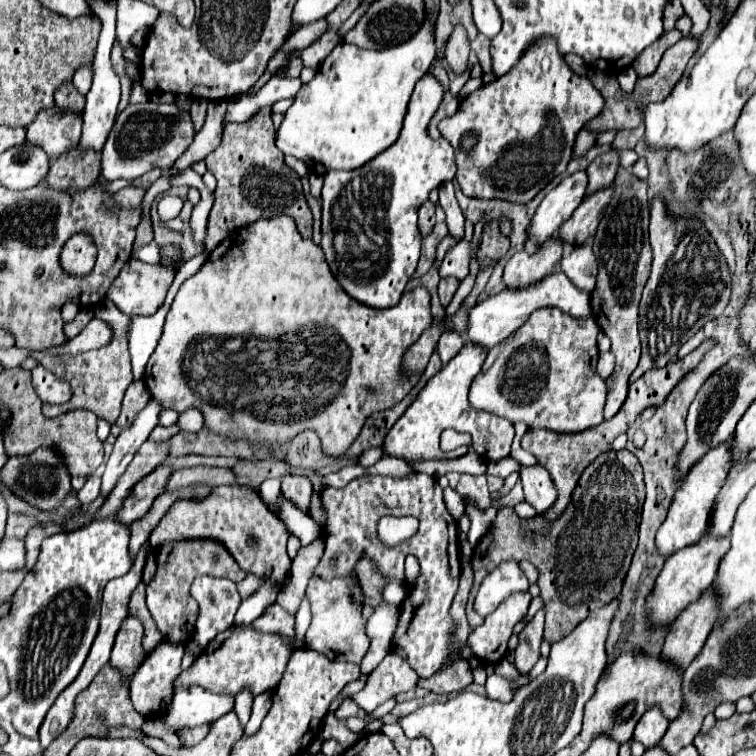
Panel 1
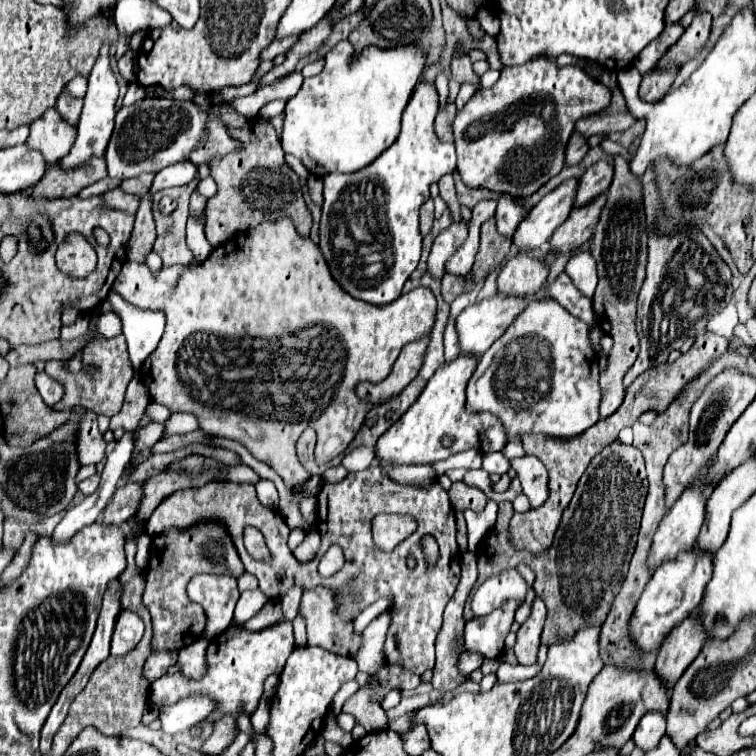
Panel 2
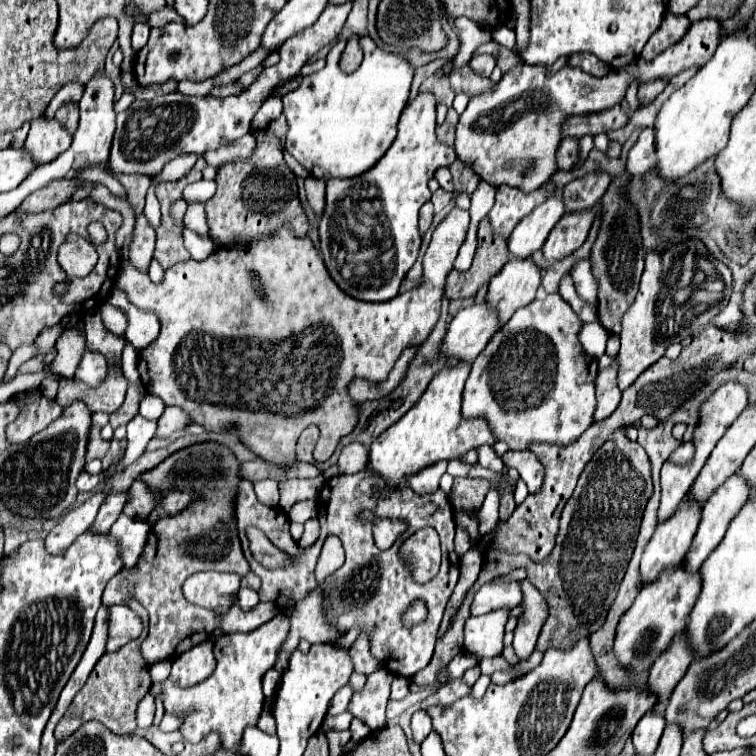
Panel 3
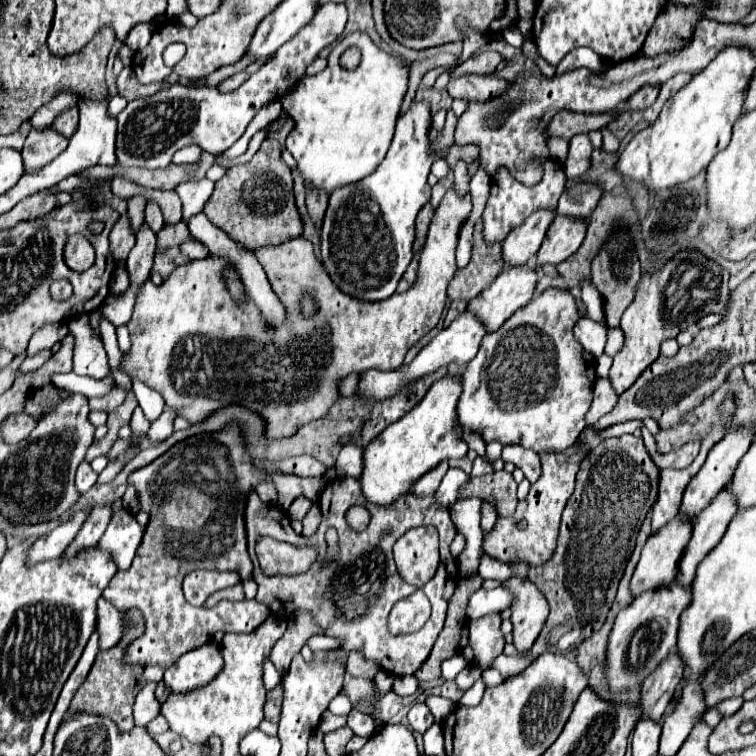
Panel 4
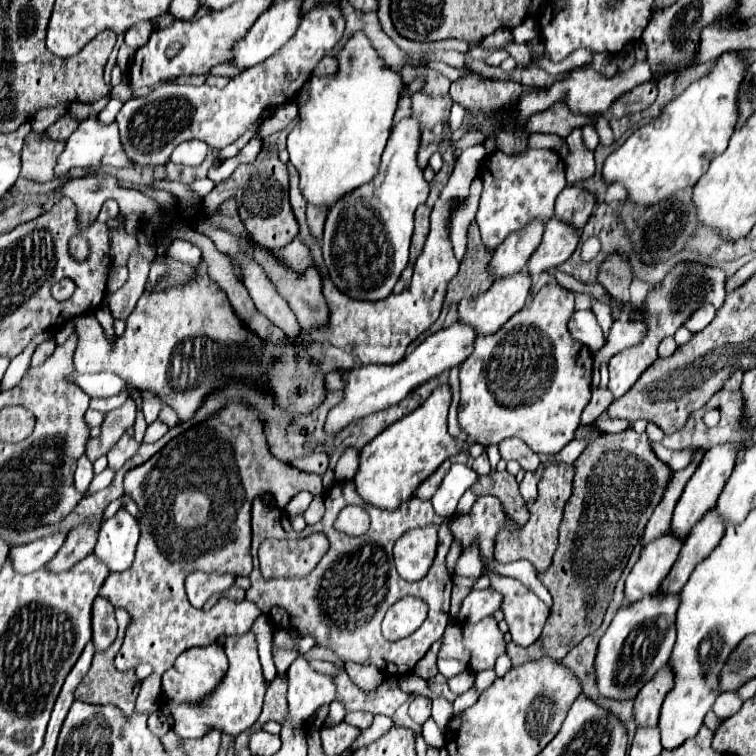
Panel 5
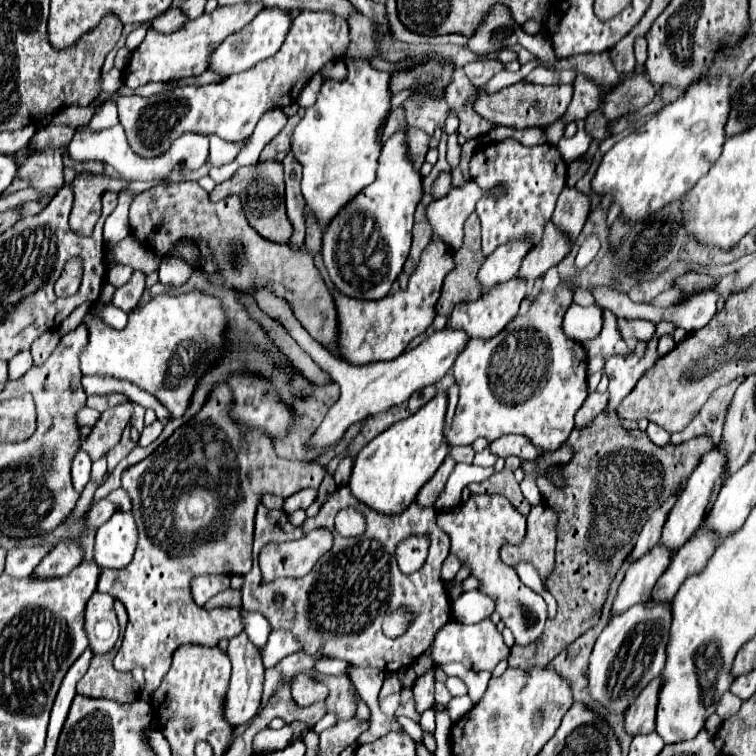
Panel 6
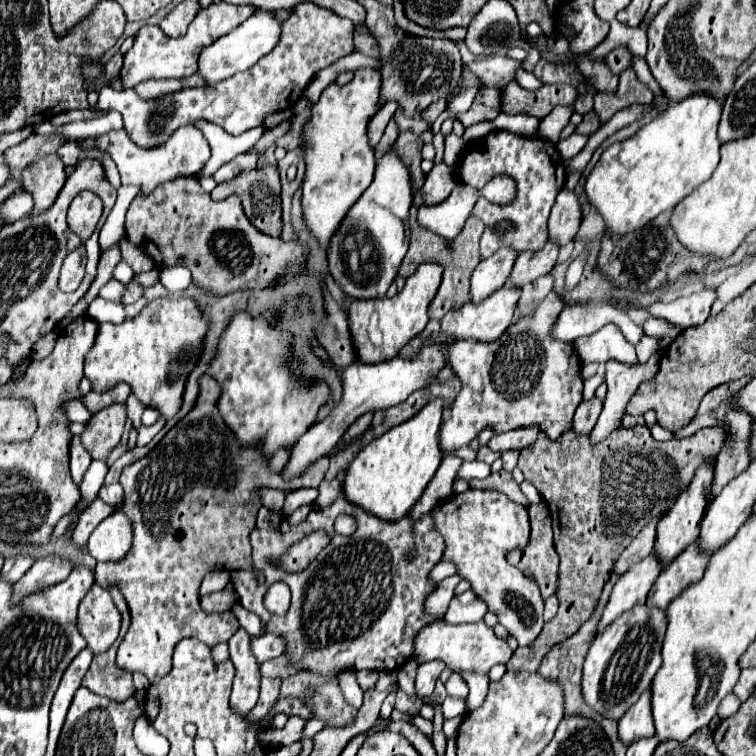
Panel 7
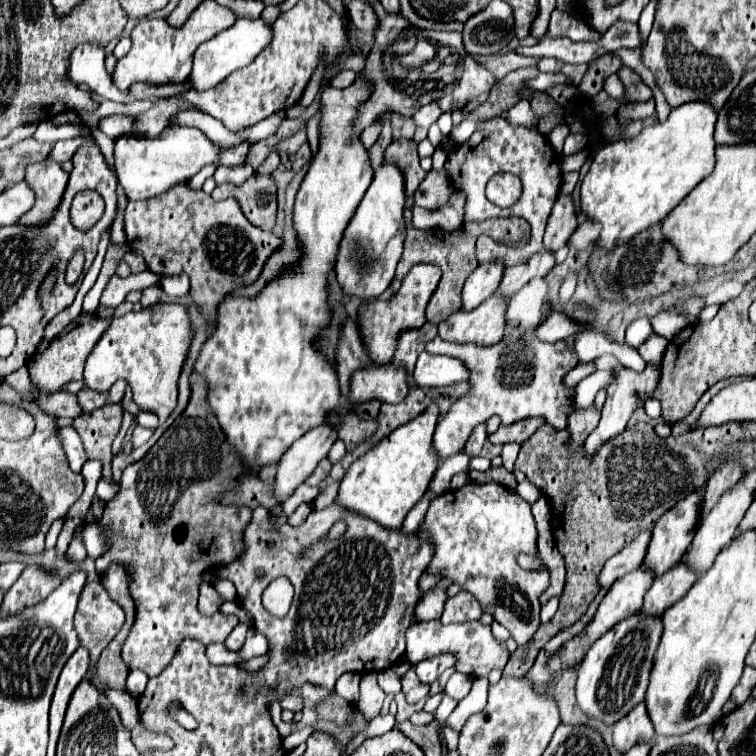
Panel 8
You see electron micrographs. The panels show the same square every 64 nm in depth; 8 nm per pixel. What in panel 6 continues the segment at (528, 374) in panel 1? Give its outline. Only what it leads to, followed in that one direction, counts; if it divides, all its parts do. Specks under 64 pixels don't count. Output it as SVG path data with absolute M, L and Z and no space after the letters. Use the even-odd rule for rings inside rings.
M560 284L560 286L558 286L556 290L552 290L552 292L542 292L542 294L532 302L530 310L528 310L524 316L516 316L498 336L494 336L494 338L490 338L490 340L480 340L480 338L476 340L476 338L470 338L470 340L466 342L466 346L460 350L460 354L456 356L456 362L454 362L454 366L452 366L456 384L458 384L458 388L460 388L460 398L458 398L458 406L456 406L456 414L454 414L452 426L450 426L450 430L446 432L446 442L448 442L450 446L468 446L468 444L472 444L478 436L484 436L484 438L488 438L488 442L492 442L492 440L496 440L496 438L500 438L500 436L504 436L504 434L524 434L524 436L528 436L530 440L534 440L534 446L536 446L536 448L542 448L542 450L548 450L548 452L554 452L554 450L558 450L558 448L564 444L564 440L568 438L568 434L570 434L572 428L574 428L574 414L576 414L576 410L582 406L582 402L584 402L586 396L588 396L588 392L586 392L586 378L584 378L584 348L582 348L580 342L566 338L564 332L562 332L562 316L564 316L564 312L568 310L570 304L572 304L572 292L570 292L570 288L566 288L566 286Z

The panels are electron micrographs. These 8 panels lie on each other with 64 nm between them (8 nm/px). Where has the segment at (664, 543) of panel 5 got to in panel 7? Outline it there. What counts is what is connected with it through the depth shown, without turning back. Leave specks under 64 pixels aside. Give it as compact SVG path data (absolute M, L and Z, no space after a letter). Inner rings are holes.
M646 556L640 564L634 564L624 576L620 576L612 588L608 604L604 606L596 634L602 634L604 628L610 626L624 612L632 610L638 604L644 604L660 572L662 572L660 562L654 556Z

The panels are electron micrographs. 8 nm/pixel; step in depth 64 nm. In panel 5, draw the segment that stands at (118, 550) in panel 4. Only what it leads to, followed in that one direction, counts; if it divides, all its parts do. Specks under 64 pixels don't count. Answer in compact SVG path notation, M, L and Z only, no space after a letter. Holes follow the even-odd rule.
M118 510L110 520L100 526L94 556L102 560L112 572L126 570L134 562L138 536L140 528L134 516L126 510Z

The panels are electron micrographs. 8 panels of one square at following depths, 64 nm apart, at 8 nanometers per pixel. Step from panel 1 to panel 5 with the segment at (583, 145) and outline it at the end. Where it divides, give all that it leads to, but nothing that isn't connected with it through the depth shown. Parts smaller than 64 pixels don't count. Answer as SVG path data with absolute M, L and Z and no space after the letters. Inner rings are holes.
M532 132L532 134L528 134L528 144L530 144L530 148L560 148L562 138L554 136L554 134Z

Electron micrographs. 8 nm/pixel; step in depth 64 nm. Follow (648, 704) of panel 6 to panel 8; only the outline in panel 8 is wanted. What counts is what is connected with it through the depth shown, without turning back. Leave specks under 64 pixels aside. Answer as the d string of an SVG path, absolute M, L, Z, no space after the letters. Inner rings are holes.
M644 702L638 704L628 716L624 716L624 720L614 724L614 748L620 754L626 754L634 744L648 744L654 738L654 728L652 722L648 720Z

